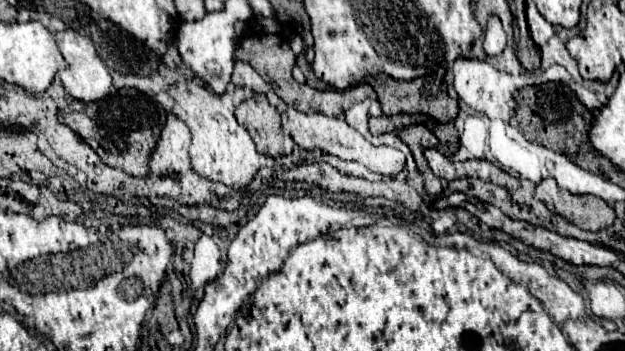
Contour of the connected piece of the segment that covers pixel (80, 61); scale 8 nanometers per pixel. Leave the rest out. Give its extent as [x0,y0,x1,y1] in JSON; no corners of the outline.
[56,28,112,102]

